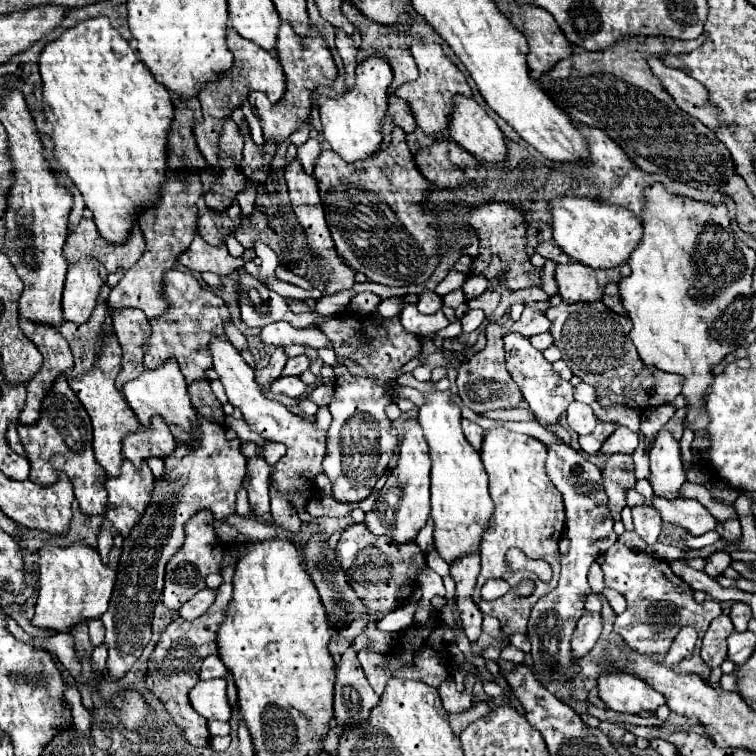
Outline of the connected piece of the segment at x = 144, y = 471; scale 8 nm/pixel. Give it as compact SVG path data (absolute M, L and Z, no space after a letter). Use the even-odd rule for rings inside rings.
M129 460L123 462L121 466L121 476L119 478L109 478L105 482L105 488L107 488L107 494L109 494L109 506L107 506L107 514L103 516L105 522L103 522L103 528L99 532L99 556L101 560L107 564L107 554L109 550L113 548L113 538L115 534L121 534L123 538L129 538L131 530L135 528L135 524L139 524L141 516L145 514L147 506L151 504L151 492L153 492L153 486L155 486L155 480L153 480L153 474L147 466L147 462L143 462L141 466L141 472L137 472L133 468L133 464Z

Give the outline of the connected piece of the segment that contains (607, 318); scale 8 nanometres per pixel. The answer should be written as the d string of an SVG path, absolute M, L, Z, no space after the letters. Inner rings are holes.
M561 302L555 308L547 308L547 318L551 320L551 334L555 338L555 346L563 352L563 360L575 376L597 390L597 402L603 408L611 408L615 404L633 410L645 410L645 406L657 408L673 402L673 398L681 392L683 378L647 368L639 360L637 350L629 340L631 320L611 312L603 302Z

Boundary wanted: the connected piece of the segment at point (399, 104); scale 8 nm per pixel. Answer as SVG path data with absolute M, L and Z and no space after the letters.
M391 96L391 98L389 98L387 122L389 122L389 126L383 130L383 134L385 134L385 142L389 142L389 140L391 140L391 130L393 130L395 126L397 126L397 128L401 128L405 134L415 132L415 128L417 128L417 124L415 124L415 118L413 118L413 114L411 114L409 104L407 104L405 100L397 98L397 96Z

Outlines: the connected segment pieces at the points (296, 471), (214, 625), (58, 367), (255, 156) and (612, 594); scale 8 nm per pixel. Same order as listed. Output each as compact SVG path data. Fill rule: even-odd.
M211 340L211 354L213 354L213 368L219 374L219 380L225 386L225 392L229 396L229 404L241 410L243 420L249 424L251 432L257 432L269 442L281 442L287 446L287 454L271 468L271 484L279 490L279 494L297 510L305 512L309 498L299 494L303 490L315 490L315 476L323 474L323 458L325 458L325 432L315 426L309 418L297 416L289 412L283 404L269 400L261 394L253 368L245 364L241 354L233 348L231 342L227 340Z
M229 550L225 554L225 562L223 562L223 570L221 570L221 576L225 578L225 584L219 588L215 604L199 620L187 622L183 618L175 618L163 630L163 634L161 634L159 642L155 644L155 650L149 658L145 684L161 700L163 708L171 714L171 720L175 722L175 726L181 730L185 740L193 746L207 746L209 744L209 732L207 732L207 720L203 716L199 716L189 702L189 690L199 682L201 662L211 654L219 654L217 652L217 630L219 630L219 624L225 620L227 606L229 606L231 596L233 596L231 578L233 578L233 572L235 572L235 564L237 564L235 550Z
M21 318L21 330L23 330L23 334L37 346L37 350L39 350L41 356L43 356L41 370L33 376L31 384L27 384L27 402L25 402L25 408L23 408L21 416L19 416L19 424L31 426L31 424L35 424L35 420L39 420L41 402L43 402L43 398L47 396L47 392L51 390L51 384L57 380L57 376L63 374L63 372L73 370L73 356L71 356L71 350L69 350L67 340L63 340L63 336L59 336L59 330L57 330L57 328L47 328L47 326L43 326L43 324L31 324L29 320L23 320L23 318Z
M241 126L241 132L245 136L245 148L243 148L243 162L241 162L241 172L255 180L257 184L263 184L267 180L267 168L265 164L273 160L275 154L275 144L267 144L265 142L265 154L261 154L261 150L255 146L253 138L249 136L249 128Z
M605 588L605 590L603 590L603 594L605 594L605 598L609 600L609 604L611 604L611 608L615 610L615 614L621 614L621 612L627 608L627 604L625 604L625 598L623 598L621 594L617 594L615 590L611 590L611 588Z

